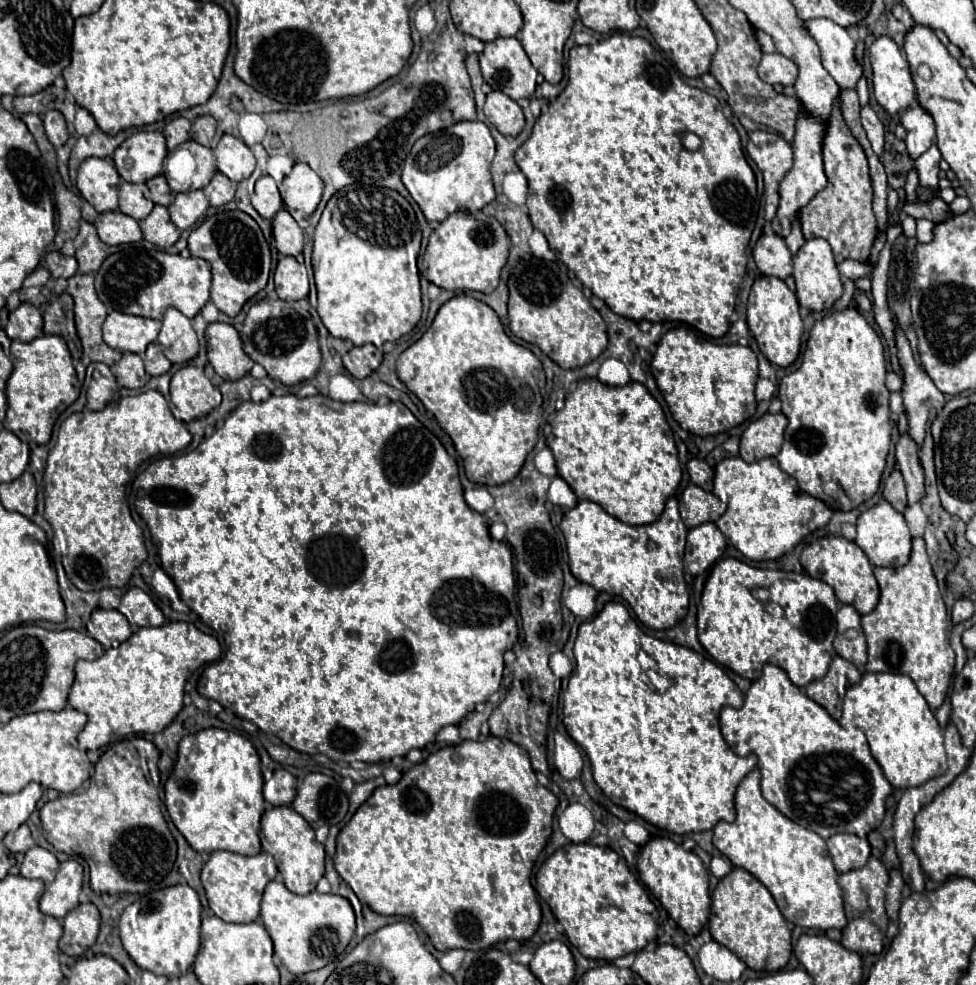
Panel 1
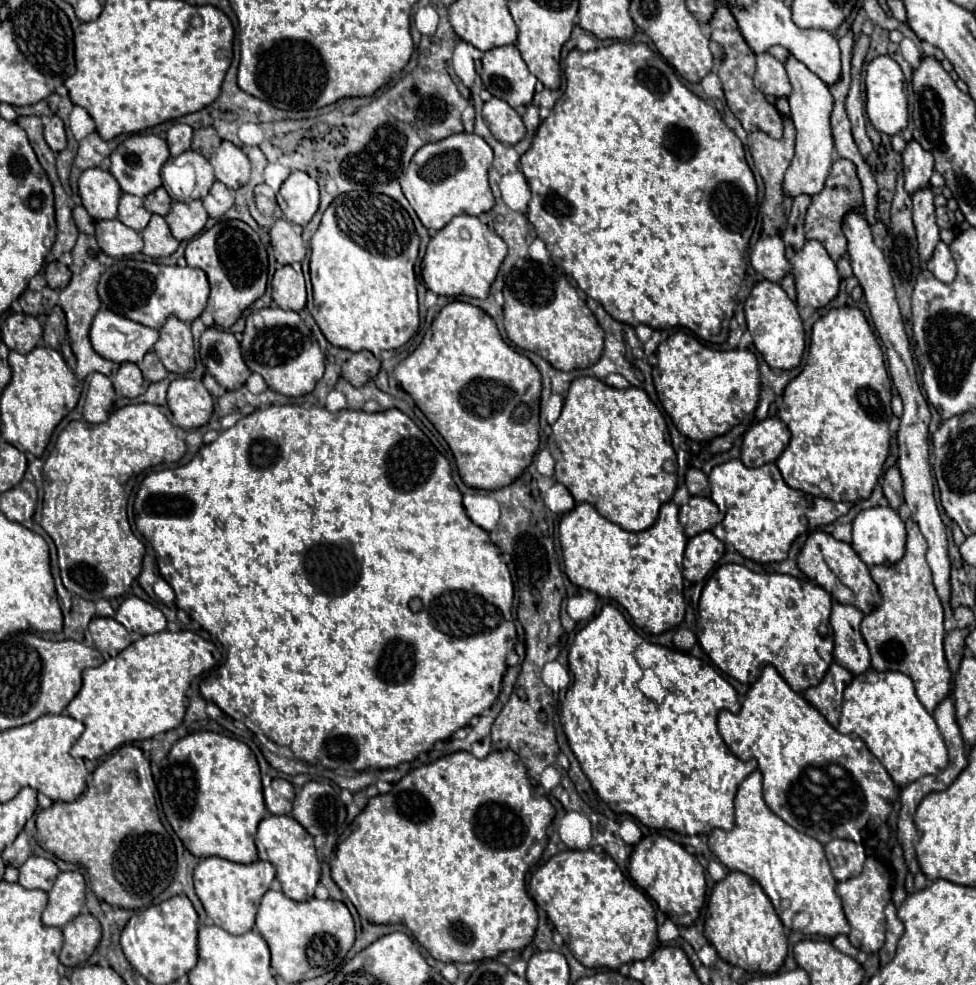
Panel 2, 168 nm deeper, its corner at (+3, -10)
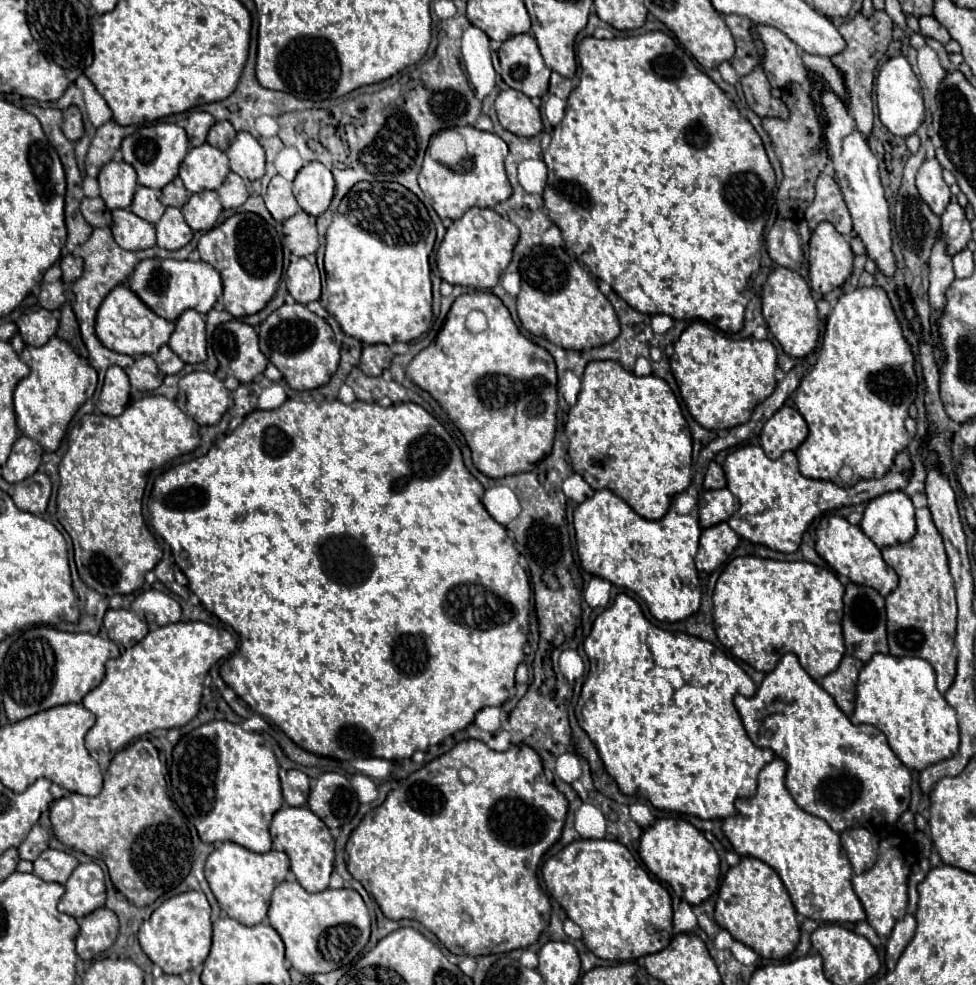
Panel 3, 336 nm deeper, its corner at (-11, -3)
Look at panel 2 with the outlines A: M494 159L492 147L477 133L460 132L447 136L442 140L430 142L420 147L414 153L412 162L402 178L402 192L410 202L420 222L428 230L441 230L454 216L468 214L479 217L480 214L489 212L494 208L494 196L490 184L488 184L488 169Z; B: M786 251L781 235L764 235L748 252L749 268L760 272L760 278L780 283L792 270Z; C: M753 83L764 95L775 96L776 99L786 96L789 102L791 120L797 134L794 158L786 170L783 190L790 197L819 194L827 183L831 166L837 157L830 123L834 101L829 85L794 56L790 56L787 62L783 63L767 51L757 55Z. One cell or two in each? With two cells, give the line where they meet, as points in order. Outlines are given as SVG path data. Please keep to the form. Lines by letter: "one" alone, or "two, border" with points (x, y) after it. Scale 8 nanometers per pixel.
A: one
B: one
C: two, border (784, 63), (783, 66), (791, 87), (787, 97)

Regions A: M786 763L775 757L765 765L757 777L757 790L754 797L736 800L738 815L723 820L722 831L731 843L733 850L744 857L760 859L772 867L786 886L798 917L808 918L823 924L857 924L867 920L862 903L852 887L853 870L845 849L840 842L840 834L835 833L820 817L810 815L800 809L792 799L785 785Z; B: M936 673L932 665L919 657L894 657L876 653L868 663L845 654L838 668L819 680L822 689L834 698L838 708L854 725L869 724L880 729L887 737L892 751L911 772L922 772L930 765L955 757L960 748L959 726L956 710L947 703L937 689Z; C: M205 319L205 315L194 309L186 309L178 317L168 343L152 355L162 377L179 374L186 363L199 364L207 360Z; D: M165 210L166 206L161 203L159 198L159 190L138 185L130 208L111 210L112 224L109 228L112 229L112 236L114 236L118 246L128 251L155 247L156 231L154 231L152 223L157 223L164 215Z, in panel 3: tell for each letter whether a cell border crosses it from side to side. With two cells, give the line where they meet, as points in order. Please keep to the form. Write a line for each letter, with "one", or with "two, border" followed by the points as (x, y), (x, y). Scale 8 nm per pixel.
A: one
B: two, border (865, 663), (857, 676), (854, 707), (851, 717)
C: two, border (167, 344), (175, 354), (184, 364)
D: two, border (130, 208), (133, 212), (151, 223)

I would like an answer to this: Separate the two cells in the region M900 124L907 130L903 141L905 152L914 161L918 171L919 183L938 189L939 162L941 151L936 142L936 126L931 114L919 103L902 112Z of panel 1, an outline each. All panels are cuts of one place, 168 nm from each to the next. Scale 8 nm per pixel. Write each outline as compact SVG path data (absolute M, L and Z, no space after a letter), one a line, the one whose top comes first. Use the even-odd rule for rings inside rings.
M919 103L907 108L899 117L900 124L907 130L903 141L905 152L914 160L936 141L936 126L933 117Z
M934 141L920 157L914 159L914 167L918 171L919 183L922 186L930 186L938 189L939 162L942 159L941 151L938 149L938 143Z

